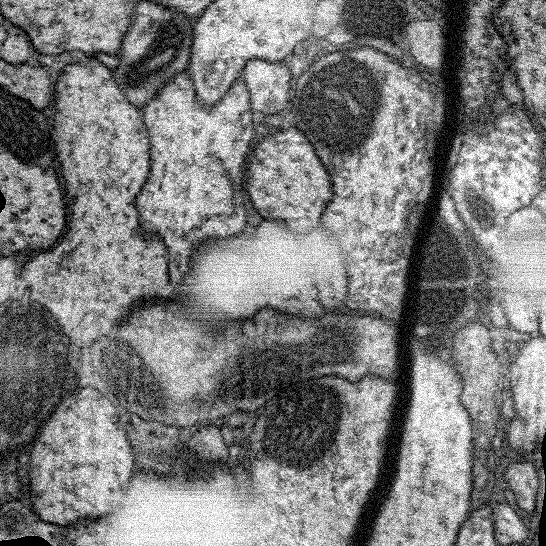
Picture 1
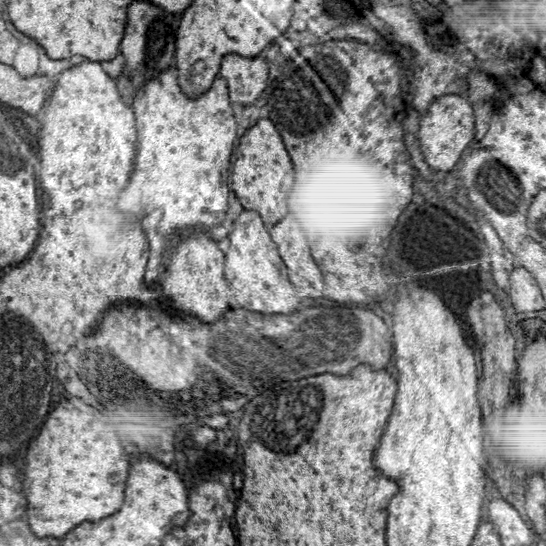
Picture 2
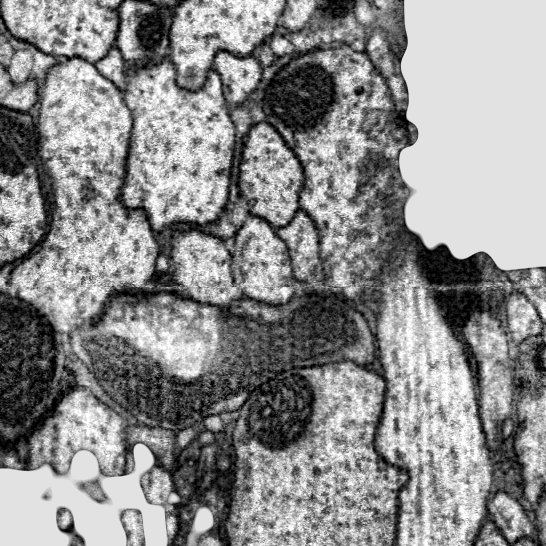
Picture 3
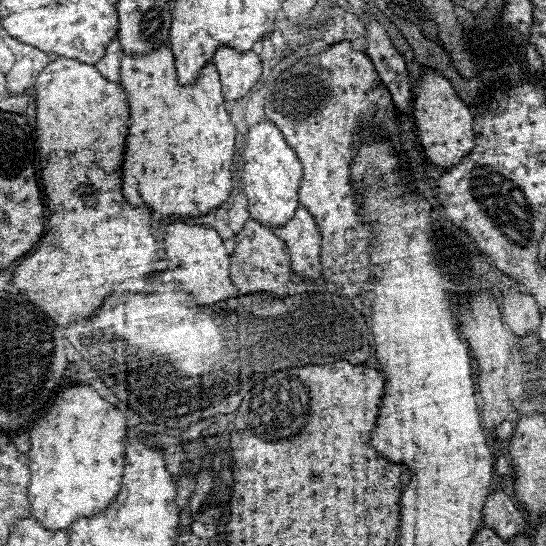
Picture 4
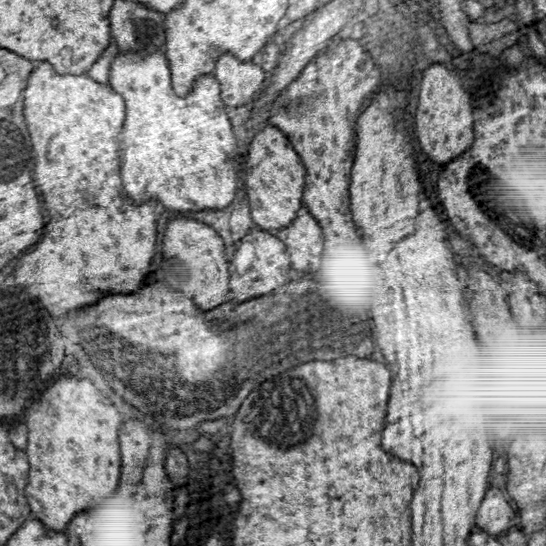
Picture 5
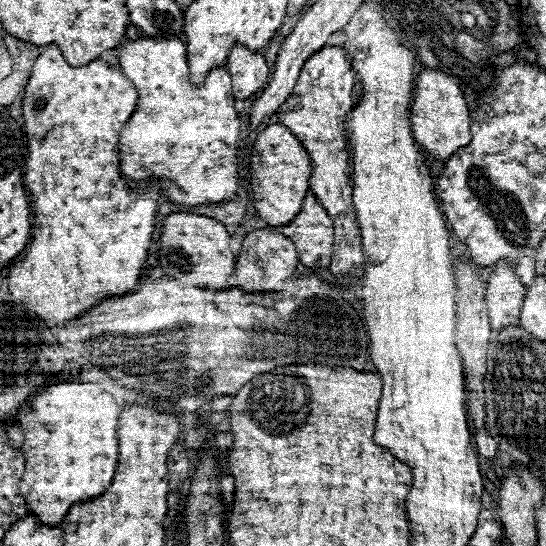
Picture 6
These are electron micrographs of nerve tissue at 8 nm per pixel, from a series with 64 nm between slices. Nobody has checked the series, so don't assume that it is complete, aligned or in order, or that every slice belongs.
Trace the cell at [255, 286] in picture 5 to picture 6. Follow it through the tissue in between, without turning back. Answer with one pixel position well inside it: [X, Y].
[276, 258]

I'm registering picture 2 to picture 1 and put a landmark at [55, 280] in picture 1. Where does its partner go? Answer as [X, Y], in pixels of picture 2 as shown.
[29, 291]

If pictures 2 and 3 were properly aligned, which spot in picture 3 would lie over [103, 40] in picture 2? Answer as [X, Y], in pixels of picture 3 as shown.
[97, 39]

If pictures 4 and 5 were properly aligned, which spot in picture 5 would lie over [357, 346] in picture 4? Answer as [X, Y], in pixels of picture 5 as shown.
[361, 340]

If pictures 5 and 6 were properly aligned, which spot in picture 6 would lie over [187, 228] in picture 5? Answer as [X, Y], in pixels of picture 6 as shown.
[189, 225]

